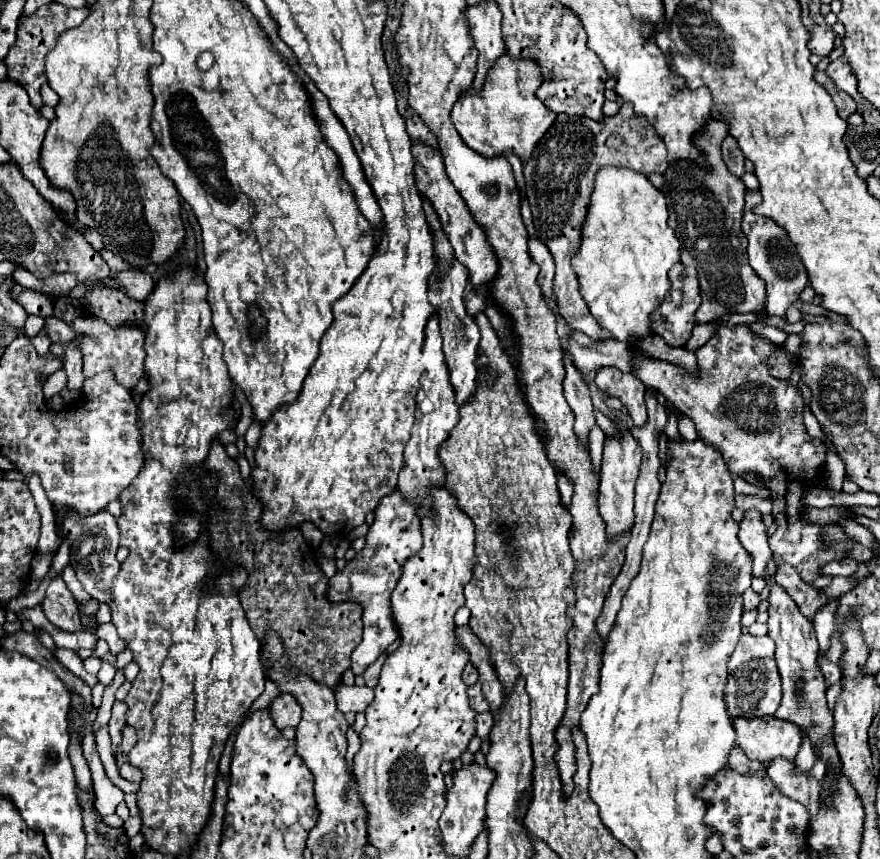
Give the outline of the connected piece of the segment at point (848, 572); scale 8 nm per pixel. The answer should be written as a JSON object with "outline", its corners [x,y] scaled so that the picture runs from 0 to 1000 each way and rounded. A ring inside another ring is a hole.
{"outline":[[[966,650],[947,653],[934,661],[935,669],[967,672],[975,662],[975,654]]]}

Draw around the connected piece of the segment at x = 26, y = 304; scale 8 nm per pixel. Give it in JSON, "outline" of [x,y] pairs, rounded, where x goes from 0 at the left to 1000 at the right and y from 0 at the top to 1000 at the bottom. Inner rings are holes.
{"outline":[[[22,331],[14,334],[14,346],[27,357],[32,366],[55,369],[60,367],[58,345],[27,335]]]}

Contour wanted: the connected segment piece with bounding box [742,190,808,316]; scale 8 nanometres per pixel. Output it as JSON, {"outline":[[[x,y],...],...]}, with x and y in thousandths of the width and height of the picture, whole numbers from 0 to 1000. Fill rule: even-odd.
{"outline":[[[848,221],[848,240],[845,240],[845,256],[843,268],[850,277],[850,307],[857,312],[857,317],[870,328],[873,338],[873,366],[891,368],[895,356],[907,349],[909,340],[918,333],[918,317],[898,279],[893,268],[884,263],[880,256],[873,256],[873,251],[864,251],[857,247],[857,242],[864,237],[866,228],[861,221]]]}

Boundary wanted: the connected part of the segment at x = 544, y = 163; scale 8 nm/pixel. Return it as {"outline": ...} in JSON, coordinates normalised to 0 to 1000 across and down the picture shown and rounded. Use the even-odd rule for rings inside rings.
{"outline":[[[707,121],[705,130],[689,137],[686,142],[675,142],[661,135],[634,135],[625,154],[620,154],[616,161],[616,168],[611,168],[607,182],[595,191],[598,226],[607,251],[607,263],[632,305],[630,340],[634,345],[634,363],[645,373],[648,382],[659,384],[675,396],[695,391],[682,382],[677,370],[666,359],[666,352],[659,345],[659,331],[655,324],[655,312],[650,310],[650,300],[661,284],[661,265],[668,251],[675,203],[680,203],[680,196],[686,193],[705,193],[732,205],[755,203],[759,196],[757,170],[752,163],[748,163],[748,158],[743,158],[743,149],[739,149],[734,140],[725,140],[725,135],[720,135],[720,126],[716,126],[716,121]],[[673,163],[680,168],[666,168]]]}

